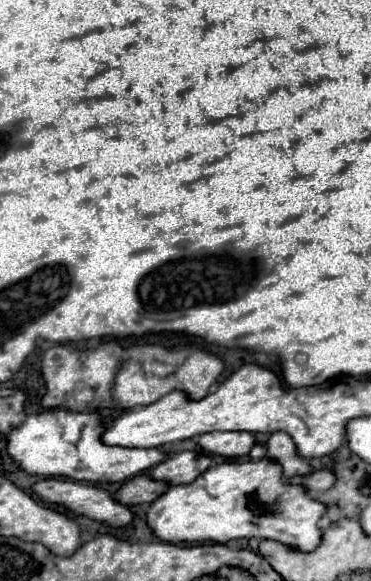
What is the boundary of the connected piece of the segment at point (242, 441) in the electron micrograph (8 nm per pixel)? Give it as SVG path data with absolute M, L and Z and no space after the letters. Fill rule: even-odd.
M212 431L200 435L198 443L206 453L218 453L224 457L246 457L256 443L256 435L250 431Z

